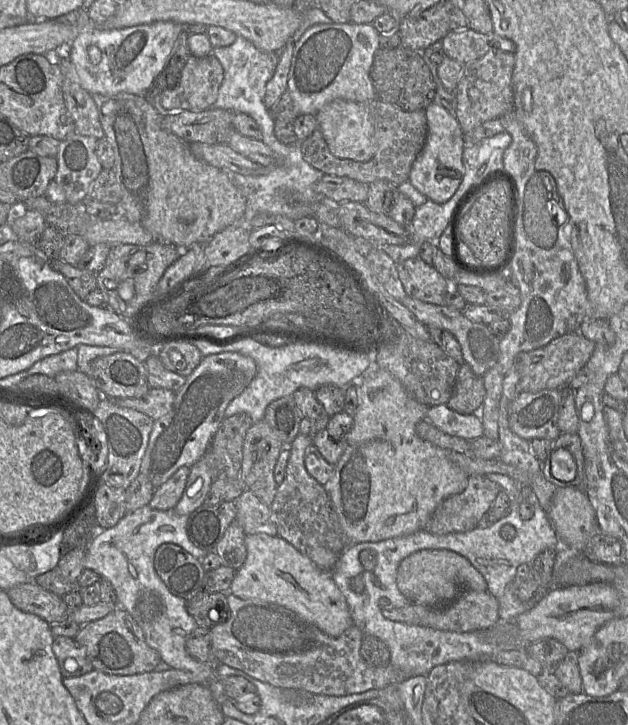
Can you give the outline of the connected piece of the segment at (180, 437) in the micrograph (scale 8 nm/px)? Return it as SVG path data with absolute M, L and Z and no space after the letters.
M222 352L202 358L185 384L177 391L172 409L154 421L140 466L154 489L165 483L180 467L191 467L201 459L220 424L228 404L251 383L257 374L256 362L238 352Z

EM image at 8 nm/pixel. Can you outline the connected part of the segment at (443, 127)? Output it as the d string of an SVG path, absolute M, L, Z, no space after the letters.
M431 102L426 108L427 137L421 152L416 157L408 180L428 199L436 203L448 201L464 177L463 150L464 132L455 114L444 106Z

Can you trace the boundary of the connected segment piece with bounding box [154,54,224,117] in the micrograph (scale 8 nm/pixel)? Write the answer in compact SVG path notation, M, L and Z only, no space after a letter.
M190 55L179 84L156 97L154 106L163 117L184 110L206 110L214 106L223 79L223 67L214 55Z

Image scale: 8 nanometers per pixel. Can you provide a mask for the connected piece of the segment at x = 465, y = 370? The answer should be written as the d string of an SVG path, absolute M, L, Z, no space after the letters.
M467 363L461 364L447 406L459 414L474 414L485 398L483 377L477 376Z

